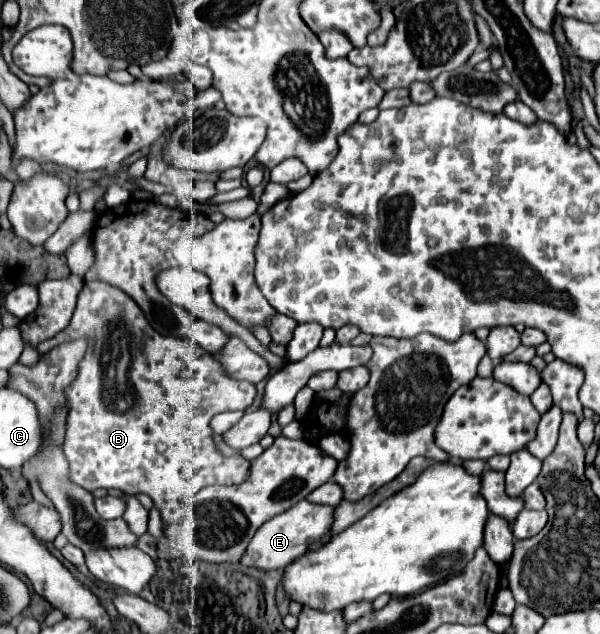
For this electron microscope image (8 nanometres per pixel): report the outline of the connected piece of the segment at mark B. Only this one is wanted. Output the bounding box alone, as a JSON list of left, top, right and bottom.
[38,282,256,542]

